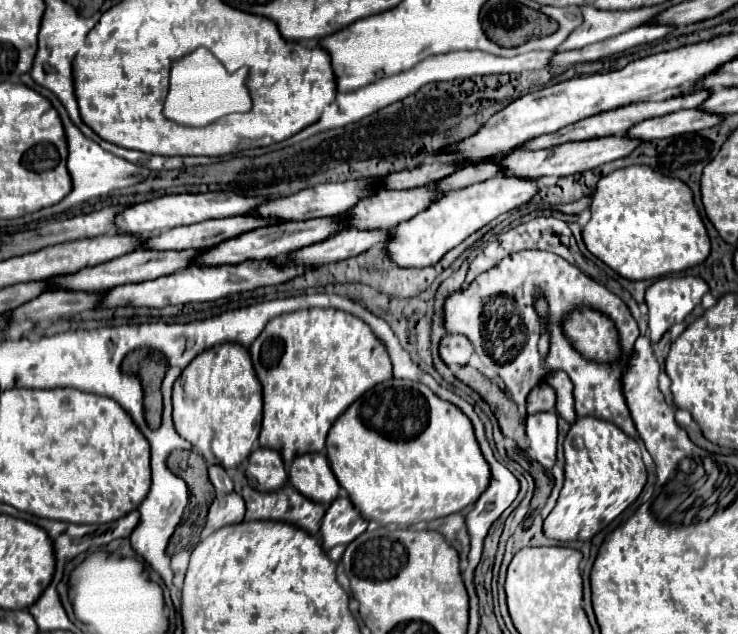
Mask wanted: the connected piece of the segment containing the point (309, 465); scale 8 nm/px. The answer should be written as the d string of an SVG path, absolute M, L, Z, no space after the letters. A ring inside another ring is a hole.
M322 452L298 456L298 460L290 466L288 478L292 486L302 492L302 496L316 500L318 504L332 502L340 492L340 484L328 464L326 454Z

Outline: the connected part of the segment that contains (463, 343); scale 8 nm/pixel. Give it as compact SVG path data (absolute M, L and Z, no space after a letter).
M446 334L440 342L440 356L448 364L448 368L454 372L456 368L462 368L470 362L470 356L474 354L474 346L466 336L458 334Z

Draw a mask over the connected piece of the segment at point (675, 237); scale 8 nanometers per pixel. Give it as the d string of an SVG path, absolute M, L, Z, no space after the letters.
M636 164L604 176L598 182L596 192L592 194L590 212L592 218L582 230L582 240L586 248L626 280L652 280L666 274L682 272L696 264L702 264L710 254L710 240L702 218L692 202L690 188L680 180L650 170L648 166Z

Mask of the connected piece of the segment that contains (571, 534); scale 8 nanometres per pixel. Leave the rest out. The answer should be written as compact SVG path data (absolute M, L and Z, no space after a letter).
M584 416L578 418L564 440L566 458L566 482L560 498L544 520L544 534L548 538L570 542L590 540L604 530L618 514L622 514L646 486L646 468L642 462L640 444L622 434L618 426L608 420Z

